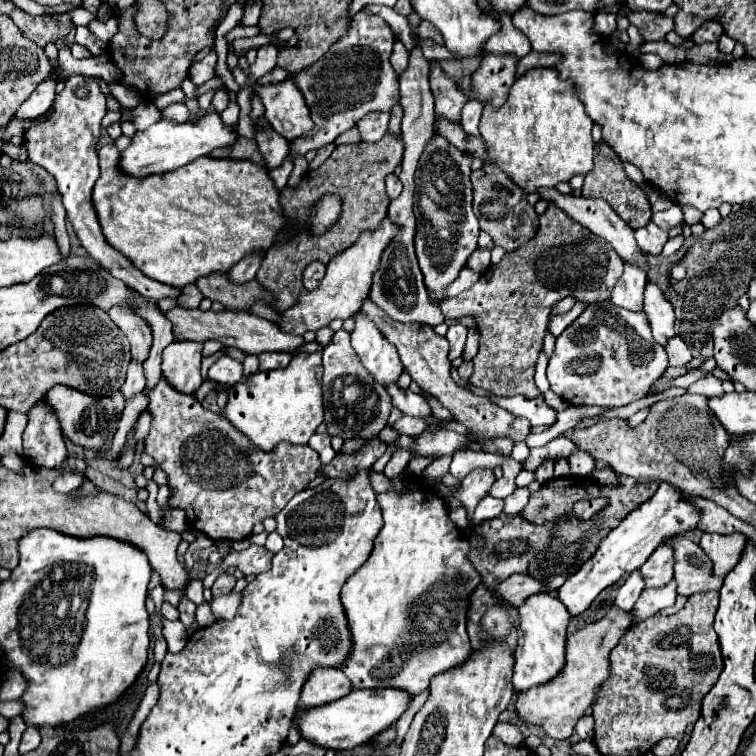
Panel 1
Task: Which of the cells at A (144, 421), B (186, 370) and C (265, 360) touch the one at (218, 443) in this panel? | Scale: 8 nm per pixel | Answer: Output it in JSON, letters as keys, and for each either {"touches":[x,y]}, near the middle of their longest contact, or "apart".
{"A":{"touches":[150,424]},"B":{"touches":[174,386]},"C":"apart"}

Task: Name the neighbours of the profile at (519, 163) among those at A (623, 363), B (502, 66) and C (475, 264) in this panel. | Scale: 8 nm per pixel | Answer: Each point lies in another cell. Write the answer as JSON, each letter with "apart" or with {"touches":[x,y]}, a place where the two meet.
{"A":"apart","B":{"touches":[504,100]},"C":"apart"}

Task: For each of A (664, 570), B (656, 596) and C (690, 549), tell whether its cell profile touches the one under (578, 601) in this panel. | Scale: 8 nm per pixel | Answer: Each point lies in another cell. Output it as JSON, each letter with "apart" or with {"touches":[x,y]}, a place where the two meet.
{"A":{"touches":[650,554]},"B":"apart","C":{"touches":[676,536]}}

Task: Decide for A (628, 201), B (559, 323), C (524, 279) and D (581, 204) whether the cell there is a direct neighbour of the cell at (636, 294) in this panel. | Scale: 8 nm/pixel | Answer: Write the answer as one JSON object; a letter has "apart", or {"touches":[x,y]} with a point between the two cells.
{"A":"apart","B":"apart","C":{"touches":[618,280]},"D":{"touches":[636,265]}}

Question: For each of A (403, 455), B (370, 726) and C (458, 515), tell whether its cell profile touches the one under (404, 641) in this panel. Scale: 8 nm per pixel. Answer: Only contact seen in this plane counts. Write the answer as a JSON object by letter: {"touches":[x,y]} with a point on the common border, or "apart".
{"A":{"touches":[397,474]},"B":{"touches":[386,687]},"C":{"touches":[454,523]}}

